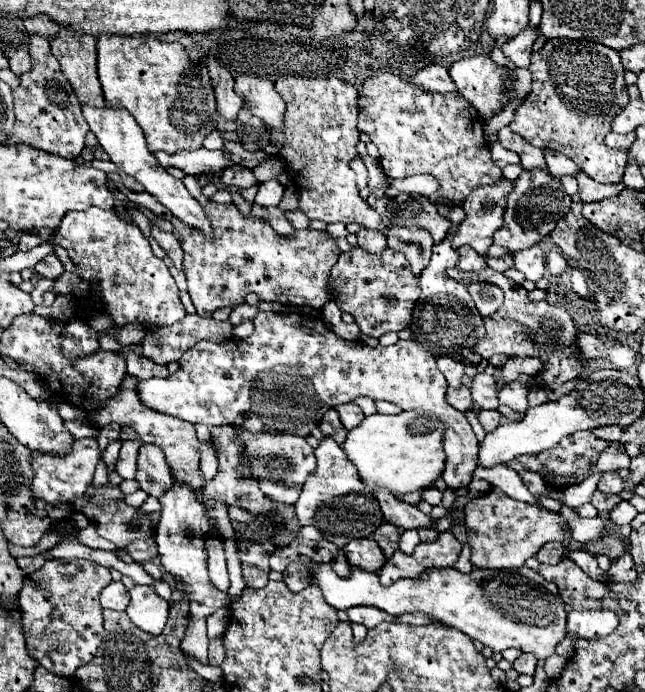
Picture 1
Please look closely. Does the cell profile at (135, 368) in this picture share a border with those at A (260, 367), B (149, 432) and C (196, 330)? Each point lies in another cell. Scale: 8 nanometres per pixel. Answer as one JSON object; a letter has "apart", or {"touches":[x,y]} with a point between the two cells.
{"A":{"touches":[155,377]},"B":{"touches":[134,375]},"C":{"touches":[154,361]}}

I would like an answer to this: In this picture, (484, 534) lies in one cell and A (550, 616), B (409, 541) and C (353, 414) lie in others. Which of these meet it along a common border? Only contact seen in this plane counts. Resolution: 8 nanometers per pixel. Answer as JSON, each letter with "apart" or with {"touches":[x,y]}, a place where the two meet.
{"A":{"touches":[499,569]},"B":"apart","C":"apart"}

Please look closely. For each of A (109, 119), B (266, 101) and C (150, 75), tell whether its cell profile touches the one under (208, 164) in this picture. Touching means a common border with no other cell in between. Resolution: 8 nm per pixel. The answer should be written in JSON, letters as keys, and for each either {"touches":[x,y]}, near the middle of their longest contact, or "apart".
{"A":{"touches":[158,161]},"B":"apart","C":{"touches":[177,151]}}

